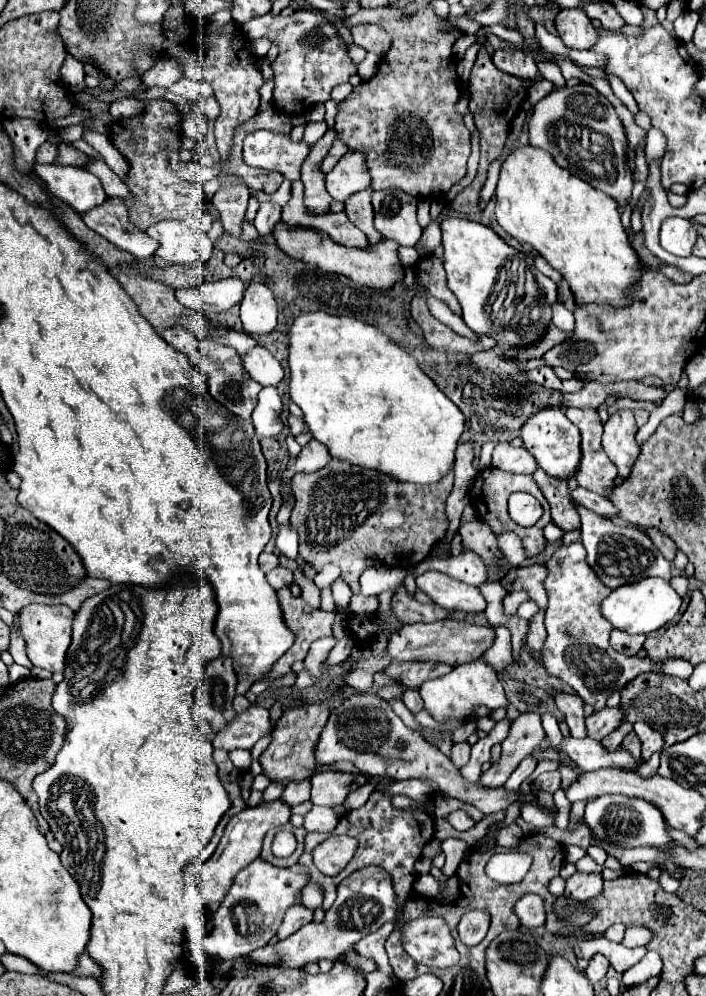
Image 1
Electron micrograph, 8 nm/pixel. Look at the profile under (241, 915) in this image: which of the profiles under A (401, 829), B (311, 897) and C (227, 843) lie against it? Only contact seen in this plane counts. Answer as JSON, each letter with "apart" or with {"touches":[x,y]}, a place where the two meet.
{"A":{"touches":[307,870]},"B":{"touches":[301,890]},"C":{"touches":[235,876]}}

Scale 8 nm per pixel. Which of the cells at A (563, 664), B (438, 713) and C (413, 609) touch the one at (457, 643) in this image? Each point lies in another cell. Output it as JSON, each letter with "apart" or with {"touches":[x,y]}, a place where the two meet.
{"A":"apart","B":{"touches":[468,661]},"C":{"touches":[425,622]}}

